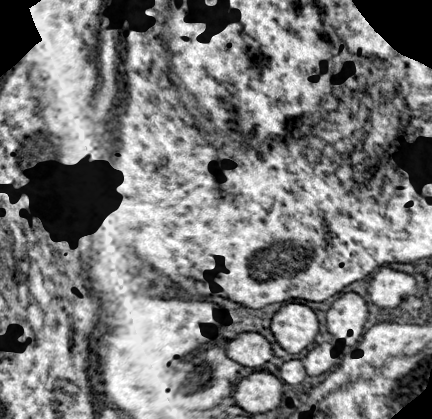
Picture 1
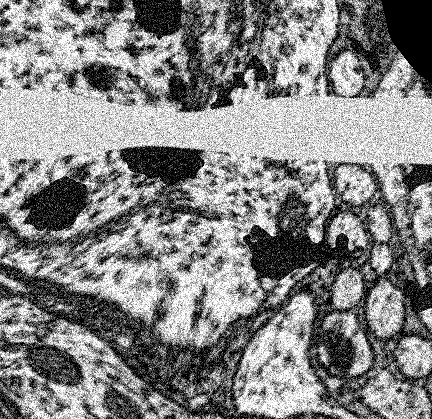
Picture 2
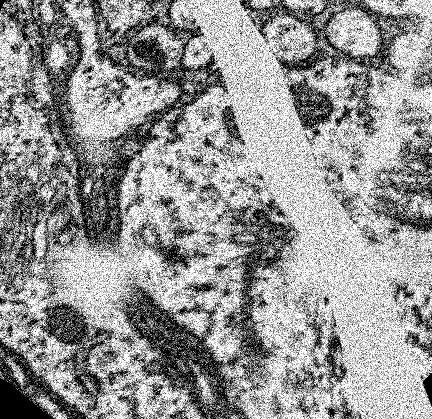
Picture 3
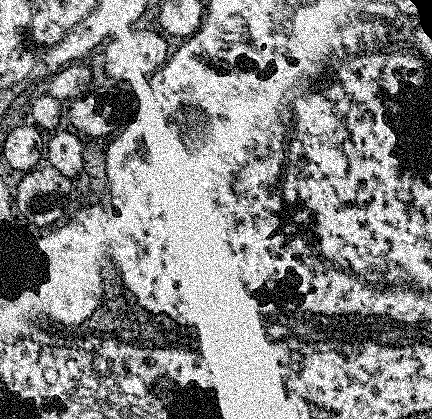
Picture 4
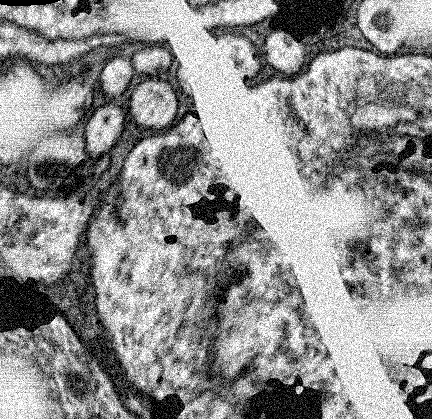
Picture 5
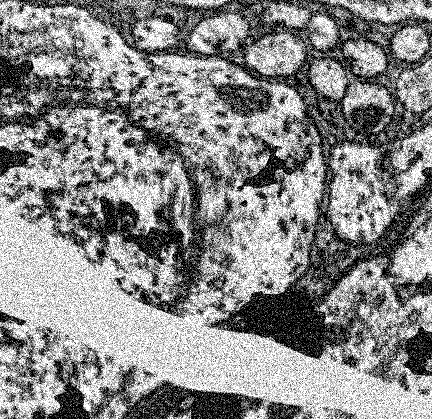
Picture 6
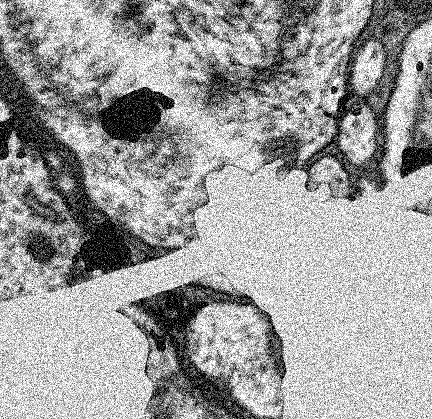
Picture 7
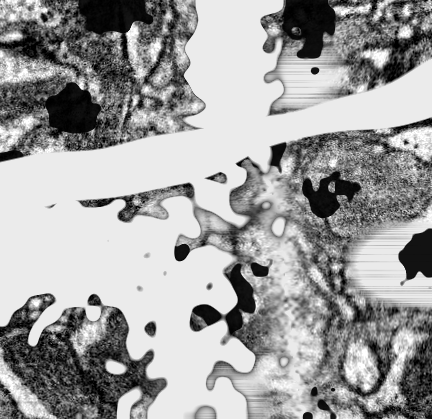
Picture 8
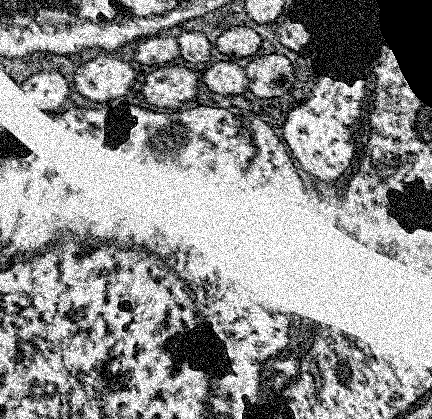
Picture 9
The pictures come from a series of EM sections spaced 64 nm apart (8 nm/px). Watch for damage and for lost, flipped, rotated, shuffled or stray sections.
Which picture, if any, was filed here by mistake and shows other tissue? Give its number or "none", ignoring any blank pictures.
8

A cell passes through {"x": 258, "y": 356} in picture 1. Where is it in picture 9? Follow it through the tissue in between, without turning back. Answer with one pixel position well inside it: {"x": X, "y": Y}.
{"x": 226, "y": 79}

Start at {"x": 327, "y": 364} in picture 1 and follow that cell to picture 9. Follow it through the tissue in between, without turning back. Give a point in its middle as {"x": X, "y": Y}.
{"x": 157, "y": 51}

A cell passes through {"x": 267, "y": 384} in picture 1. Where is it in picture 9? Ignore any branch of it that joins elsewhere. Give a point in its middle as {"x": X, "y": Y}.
{"x": 241, "y": 42}

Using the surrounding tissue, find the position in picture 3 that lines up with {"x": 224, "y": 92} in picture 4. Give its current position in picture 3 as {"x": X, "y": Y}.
{"x": 346, "y": 120}

